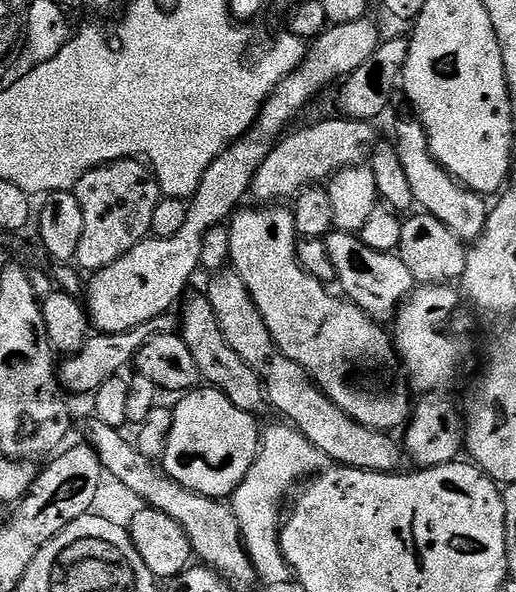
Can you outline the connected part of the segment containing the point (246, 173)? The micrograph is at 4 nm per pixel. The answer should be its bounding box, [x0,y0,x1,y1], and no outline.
[84,20,380,333]

